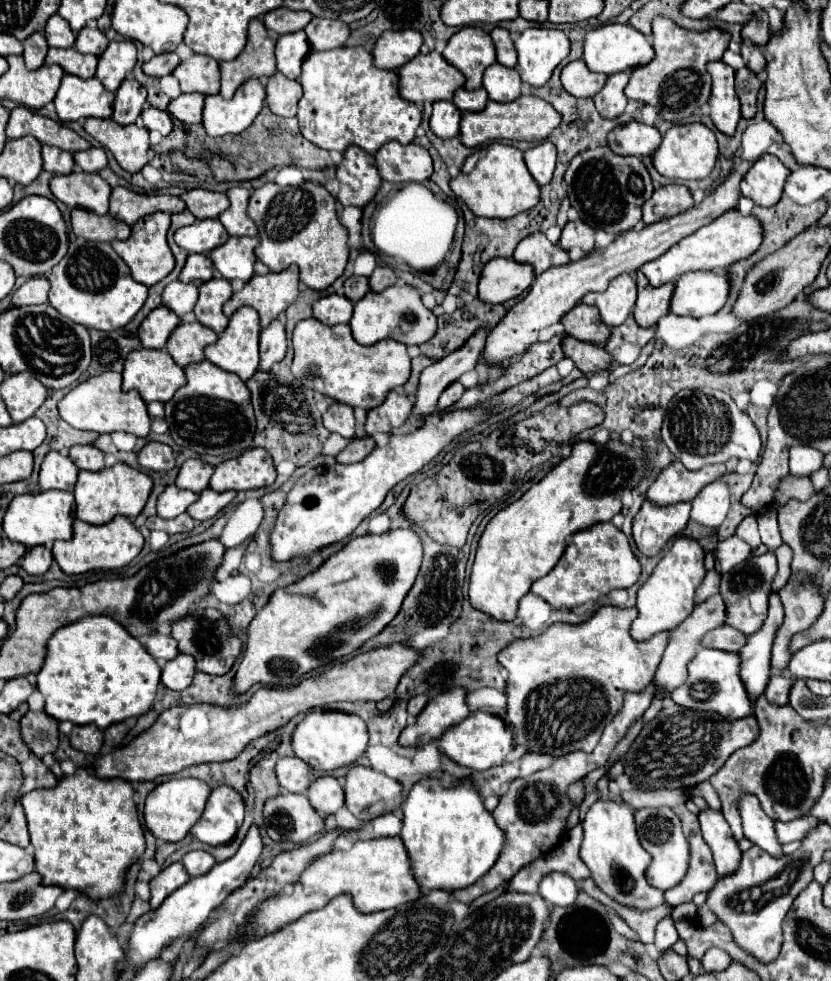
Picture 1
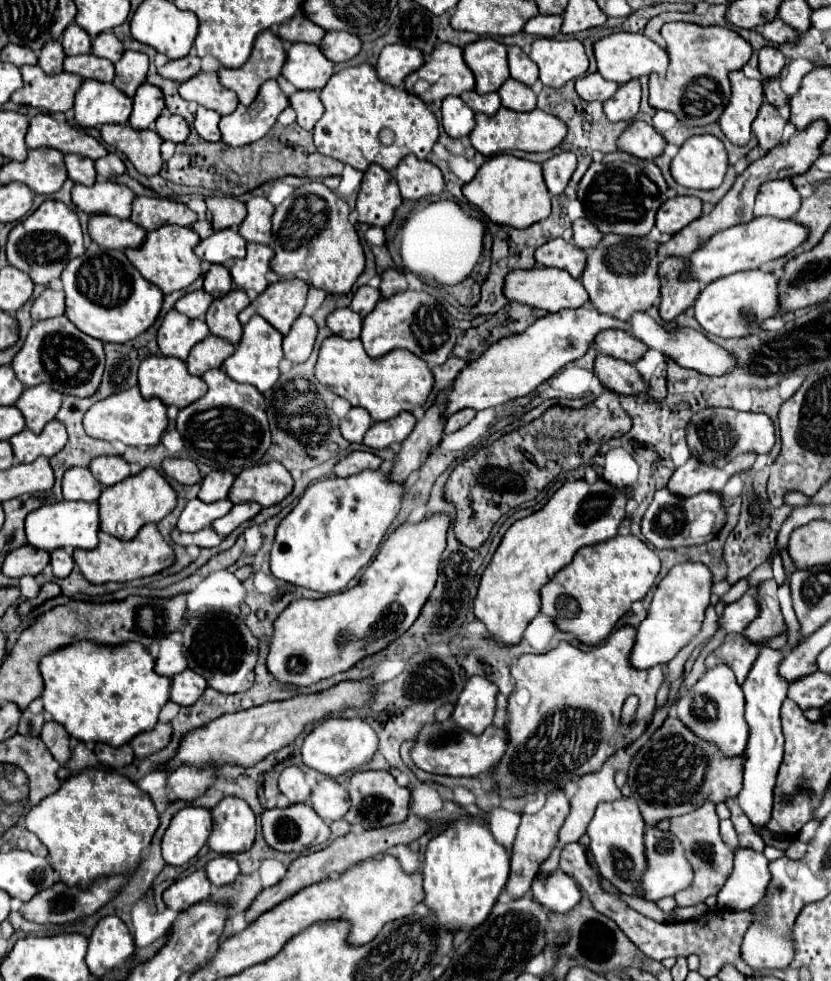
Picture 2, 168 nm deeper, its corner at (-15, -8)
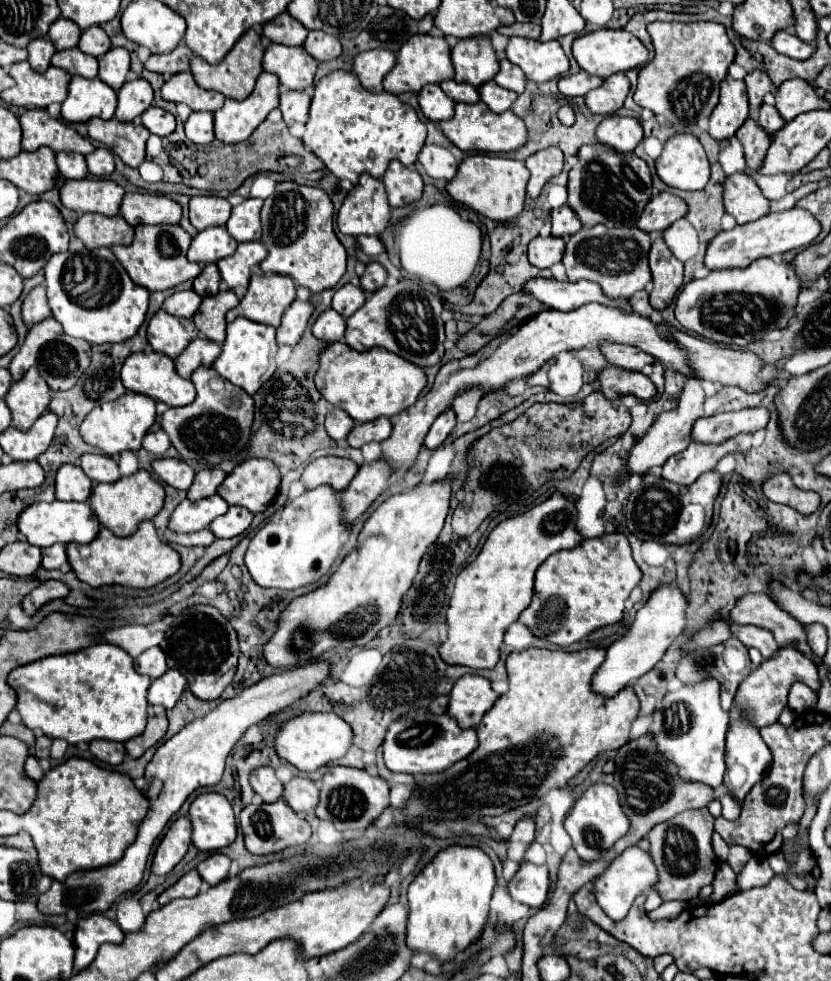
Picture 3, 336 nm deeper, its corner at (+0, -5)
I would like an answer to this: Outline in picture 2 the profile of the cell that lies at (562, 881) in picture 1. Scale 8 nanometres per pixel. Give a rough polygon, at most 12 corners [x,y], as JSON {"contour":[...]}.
{"contour":[[565,872],[537,876],[533,898],[553,912],[581,902],[579,884]]}

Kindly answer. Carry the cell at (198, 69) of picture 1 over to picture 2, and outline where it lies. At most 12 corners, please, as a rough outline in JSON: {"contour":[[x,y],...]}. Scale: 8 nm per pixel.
{"contour":[[203,72],[181,84],[181,98],[219,114],[239,104],[217,72]]}

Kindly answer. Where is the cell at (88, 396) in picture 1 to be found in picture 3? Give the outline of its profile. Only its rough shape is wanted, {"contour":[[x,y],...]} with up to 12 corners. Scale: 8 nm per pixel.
{"contour":[[140,393],[98,405],[80,435],[106,455],[138,451],[156,421]]}

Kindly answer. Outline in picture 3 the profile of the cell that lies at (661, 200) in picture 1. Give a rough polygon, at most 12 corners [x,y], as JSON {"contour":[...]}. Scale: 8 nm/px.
{"contour":[[672,193],[648,201],[636,225],[646,233],[664,231],[688,207]]}

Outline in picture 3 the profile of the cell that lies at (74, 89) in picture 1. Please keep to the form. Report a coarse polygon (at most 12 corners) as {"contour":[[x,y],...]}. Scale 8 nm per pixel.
{"contour":[[74,75],[62,119],[112,119],[116,91],[98,77]]}

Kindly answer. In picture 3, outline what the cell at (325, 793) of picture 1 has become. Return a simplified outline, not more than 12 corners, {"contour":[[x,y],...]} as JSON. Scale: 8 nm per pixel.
{"contour":[[294,777],[282,799],[296,811],[312,811],[318,801],[314,781]]}

